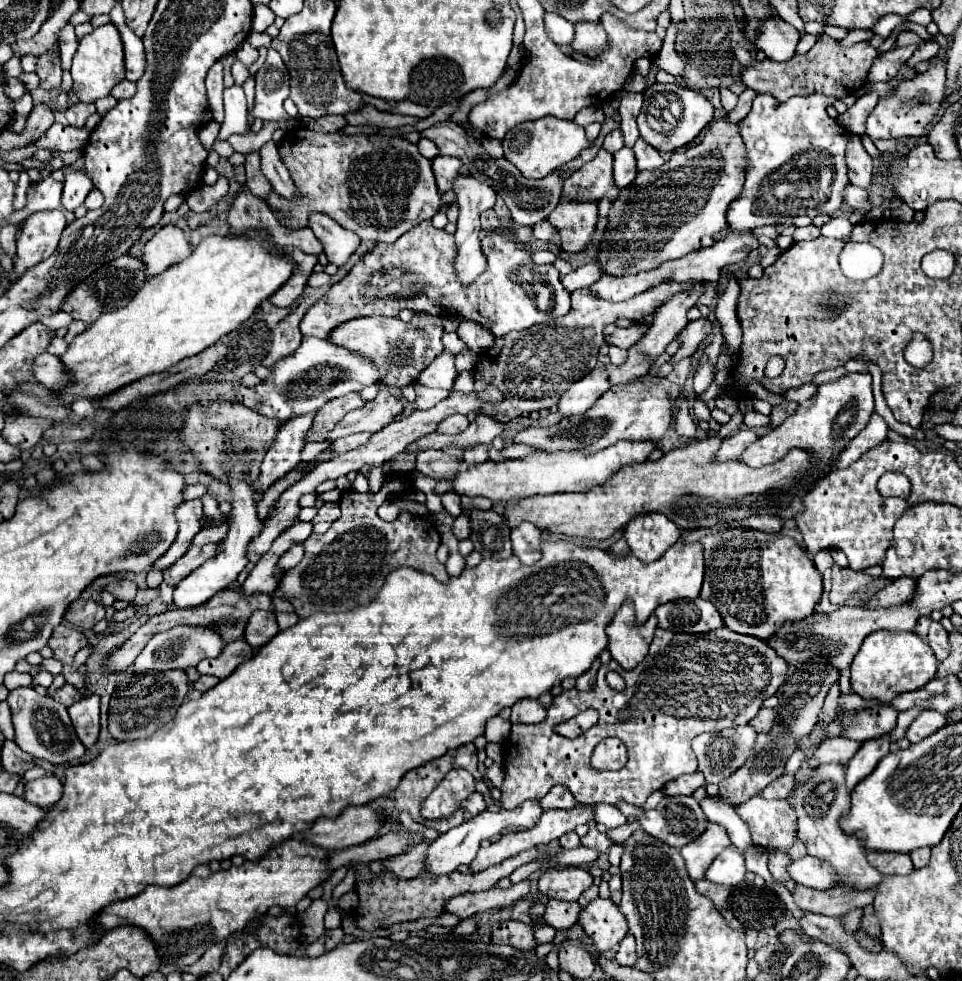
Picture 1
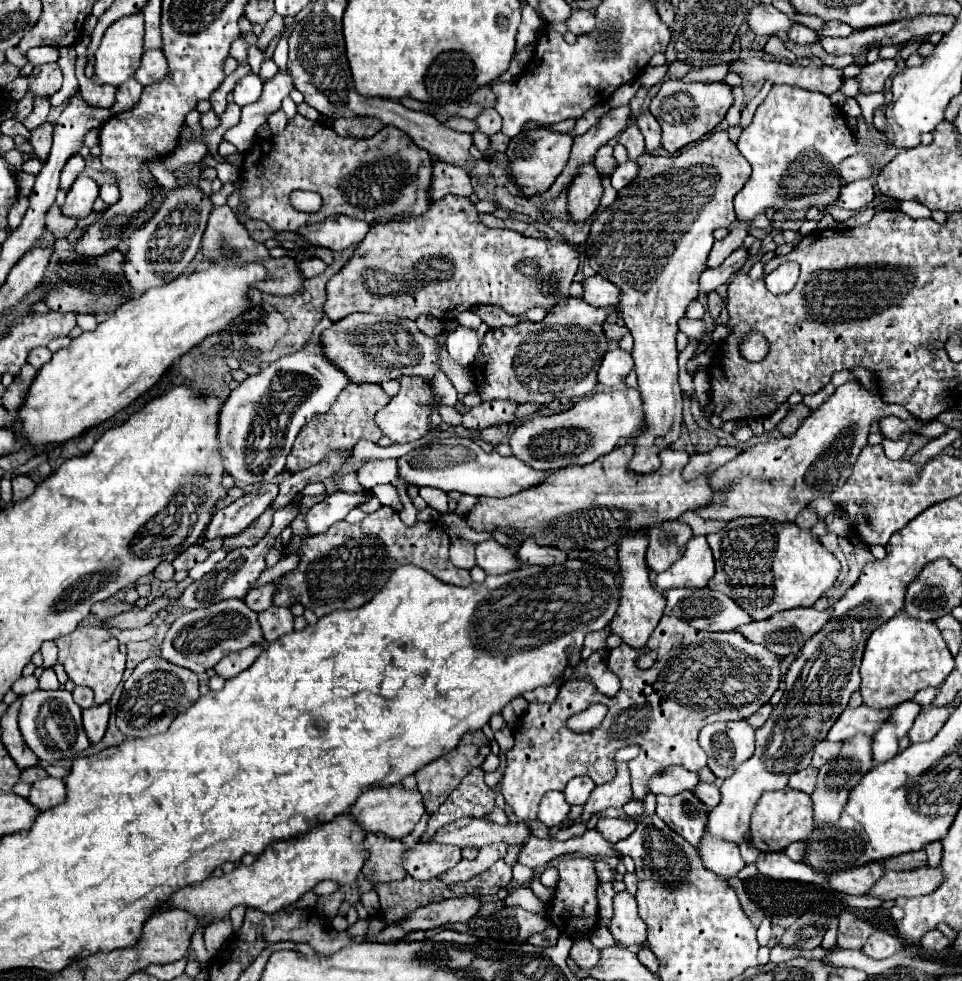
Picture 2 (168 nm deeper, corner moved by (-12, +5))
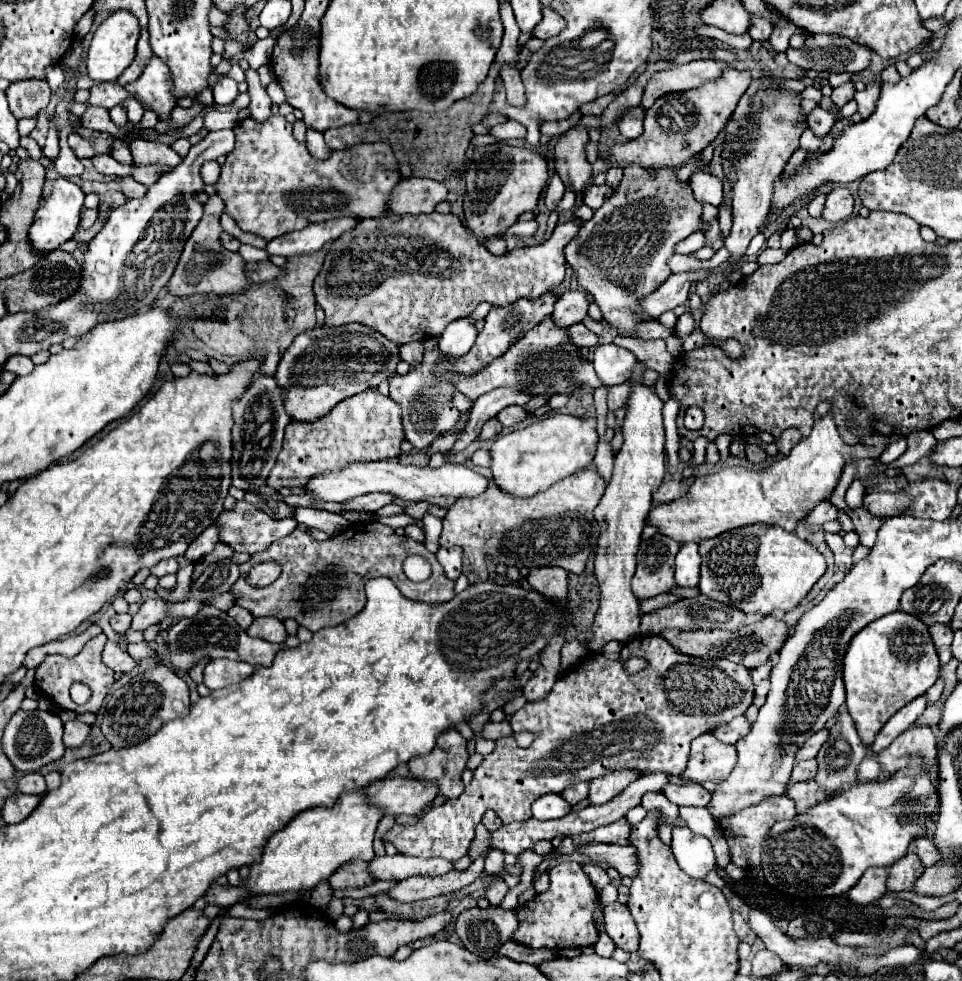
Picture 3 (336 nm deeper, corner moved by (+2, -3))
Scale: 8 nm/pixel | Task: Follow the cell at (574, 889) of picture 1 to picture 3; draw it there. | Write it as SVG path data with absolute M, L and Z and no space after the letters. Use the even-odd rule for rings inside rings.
M558 862L550 868L550 890L536 894L530 902L518 904L514 908L520 920L512 940L526 944L530 948L584 948L598 942L598 928L594 922L594 912L598 908L598 892L590 878L584 874L578 862Z

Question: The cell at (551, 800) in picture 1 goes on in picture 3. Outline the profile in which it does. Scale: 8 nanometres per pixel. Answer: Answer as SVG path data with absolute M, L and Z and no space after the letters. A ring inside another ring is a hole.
M574 784L572 788L566 788L562 792L562 796L568 804L578 804L580 800L584 800L588 796L588 788L590 788L590 784Z

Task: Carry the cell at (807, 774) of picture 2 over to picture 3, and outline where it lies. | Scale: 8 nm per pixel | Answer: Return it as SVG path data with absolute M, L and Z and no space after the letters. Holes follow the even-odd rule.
M814 780L792 784L786 794L796 802L798 812L804 812L804 810L812 808L814 804L822 802L824 798L828 798L828 792L824 792L824 788L820 788Z

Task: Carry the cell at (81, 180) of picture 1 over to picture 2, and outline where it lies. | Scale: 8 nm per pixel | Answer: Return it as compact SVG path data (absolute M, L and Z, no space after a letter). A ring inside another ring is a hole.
M82 174L76 178L74 186L66 194L62 212L72 218L84 218L92 212L92 204L96 198L98 198L98 184L90 176Z

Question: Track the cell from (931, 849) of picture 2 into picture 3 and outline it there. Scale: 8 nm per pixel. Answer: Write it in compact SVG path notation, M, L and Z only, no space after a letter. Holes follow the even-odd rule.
M926 836L918 838L918 856L920 856L920 860L922 860L924 866L932 866L932 864L936 864L936 862L942 860L936 844L930 838L926 838Z

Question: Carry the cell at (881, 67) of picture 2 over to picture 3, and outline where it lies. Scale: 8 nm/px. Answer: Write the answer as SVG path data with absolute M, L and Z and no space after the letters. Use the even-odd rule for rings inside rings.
M846 82L846 84L842 84L842 86L838 86L838 88L834 88L834 92L832 92L832 102L834 102L834 106L836 108L842 108L844 104L848 104L852 98L854 98L854 84L852 82Z

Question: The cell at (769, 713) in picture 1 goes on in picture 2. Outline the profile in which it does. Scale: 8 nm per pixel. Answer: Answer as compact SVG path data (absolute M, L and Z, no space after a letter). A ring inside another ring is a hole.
M764 704L756 714L752 714L752 716L748 718L748 724L752 724L754 728L760 728L760 726L770 718L770 712L772 712L770 704Z

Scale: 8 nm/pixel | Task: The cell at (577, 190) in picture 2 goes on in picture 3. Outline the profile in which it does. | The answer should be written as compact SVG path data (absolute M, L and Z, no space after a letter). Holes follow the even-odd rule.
M576 124L558 138L554 148L556 172L560 174L562 182L570 186L576 194L580 194L592 178L592 166L584 154L586 142L588 142L586 128Z

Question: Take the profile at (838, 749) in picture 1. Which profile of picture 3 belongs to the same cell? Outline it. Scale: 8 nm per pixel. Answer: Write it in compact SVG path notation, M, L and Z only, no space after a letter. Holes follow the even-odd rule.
M804 760L804 762L798 762L792 770L792 776L790 776L790 784L796 784L796 782L804 782L804 780L812 780L816 776L816 768L818 768L818 762L816 760Z

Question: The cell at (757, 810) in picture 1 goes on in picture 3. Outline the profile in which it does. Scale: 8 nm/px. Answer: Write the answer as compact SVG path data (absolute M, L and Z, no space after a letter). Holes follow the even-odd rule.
M782 794L782 796L764 798L760 804L748 806L748 808L744 808L744 810L728 816L728 820L720 820L720 828L722 828L724 838L728 842L732 862L738 868L756 868L756 866L760 866L762 842L766 840L766 832L770 830L770 826L774 822L778 822L778 820L790 820L794 816L796 816L796 806L792 804L792 798L788 798L786 794Z

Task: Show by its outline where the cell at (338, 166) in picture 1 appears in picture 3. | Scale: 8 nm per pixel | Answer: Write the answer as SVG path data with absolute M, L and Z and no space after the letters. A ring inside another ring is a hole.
M280 114L270 116L264 122L246 118L238 122L232 130L236 132L236 150L230 152L224 162L220 178L214 184L216 194L222 198L226 214L230 214L244 232L254 232L266 238L268 242L282 234L306 228L308 224L326 222L336 216L354 218L382 216L388 210L386 200L392 188L400 182L398 162L388 142L356 144L352 148L334 150L328 160L316 160L306 150L306 144L300 144L292 136L292 124L288 124Z

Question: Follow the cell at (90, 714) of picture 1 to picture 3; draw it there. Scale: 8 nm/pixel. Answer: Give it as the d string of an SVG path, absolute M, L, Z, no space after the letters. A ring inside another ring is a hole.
M72 720L64 724L64 746L66 748L78 748L80 744L84 744L84 740L90 734L90 726L80 722L80 720Z

